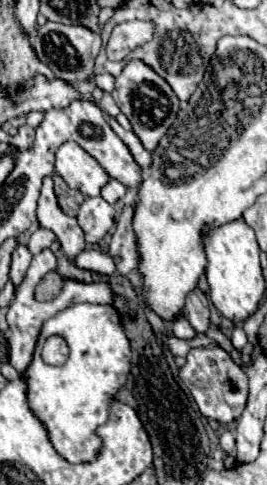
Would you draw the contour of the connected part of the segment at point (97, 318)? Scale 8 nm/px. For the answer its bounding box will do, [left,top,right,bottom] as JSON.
[25,303,131,463]

